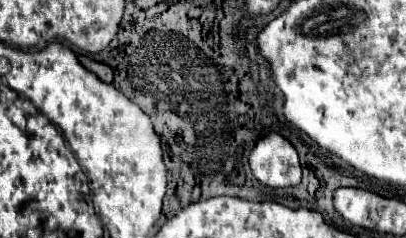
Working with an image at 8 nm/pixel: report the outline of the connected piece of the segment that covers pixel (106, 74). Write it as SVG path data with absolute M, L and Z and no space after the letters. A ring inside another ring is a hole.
M89 57L83 59L83 65L85 65L89 71L97 73L97 77L99 77L101 81L105 81L105 83L111 83L111 81L113 81L113 69L111 69L109 65L99 63L99 61L93 61L93 59L89 59Z

